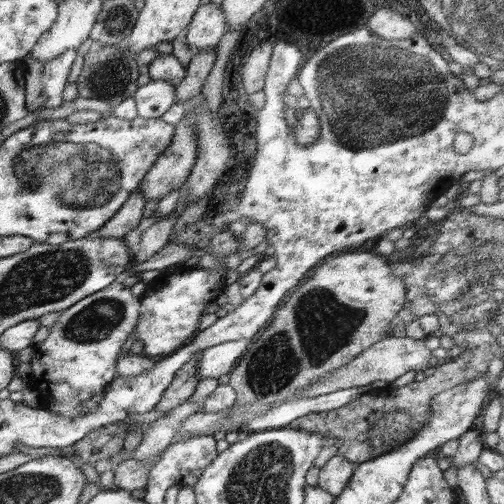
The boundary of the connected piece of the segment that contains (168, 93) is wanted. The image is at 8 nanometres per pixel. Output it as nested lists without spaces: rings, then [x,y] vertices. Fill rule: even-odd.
[[[148,80],[137,87],[133,98],[137,104],[138,117],[161,118],[176,102],[175,86],[163,80]]]

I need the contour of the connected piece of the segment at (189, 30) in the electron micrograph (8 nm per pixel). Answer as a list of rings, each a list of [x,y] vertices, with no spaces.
[[[222,4],[201,5],[192,22],[184,31],[185,42],[192,50],[212,50],[216,48],[224,33],[228,30]]]

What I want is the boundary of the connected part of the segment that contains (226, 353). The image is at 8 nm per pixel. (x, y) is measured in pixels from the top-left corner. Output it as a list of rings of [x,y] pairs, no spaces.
[[[234,340],[217,344],[210,348],[205,348],[198,357],[198,380],[204,378],[220,378],[224,374],[229,374],[237,365],[236,362],[247,352],[252,340]]]

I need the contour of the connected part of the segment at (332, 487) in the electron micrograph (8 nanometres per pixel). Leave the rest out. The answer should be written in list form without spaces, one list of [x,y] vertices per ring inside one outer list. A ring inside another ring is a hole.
[[[334,455],[320,467],[317,486],[337,497],[353,478],[353,464],[343,456]]]

